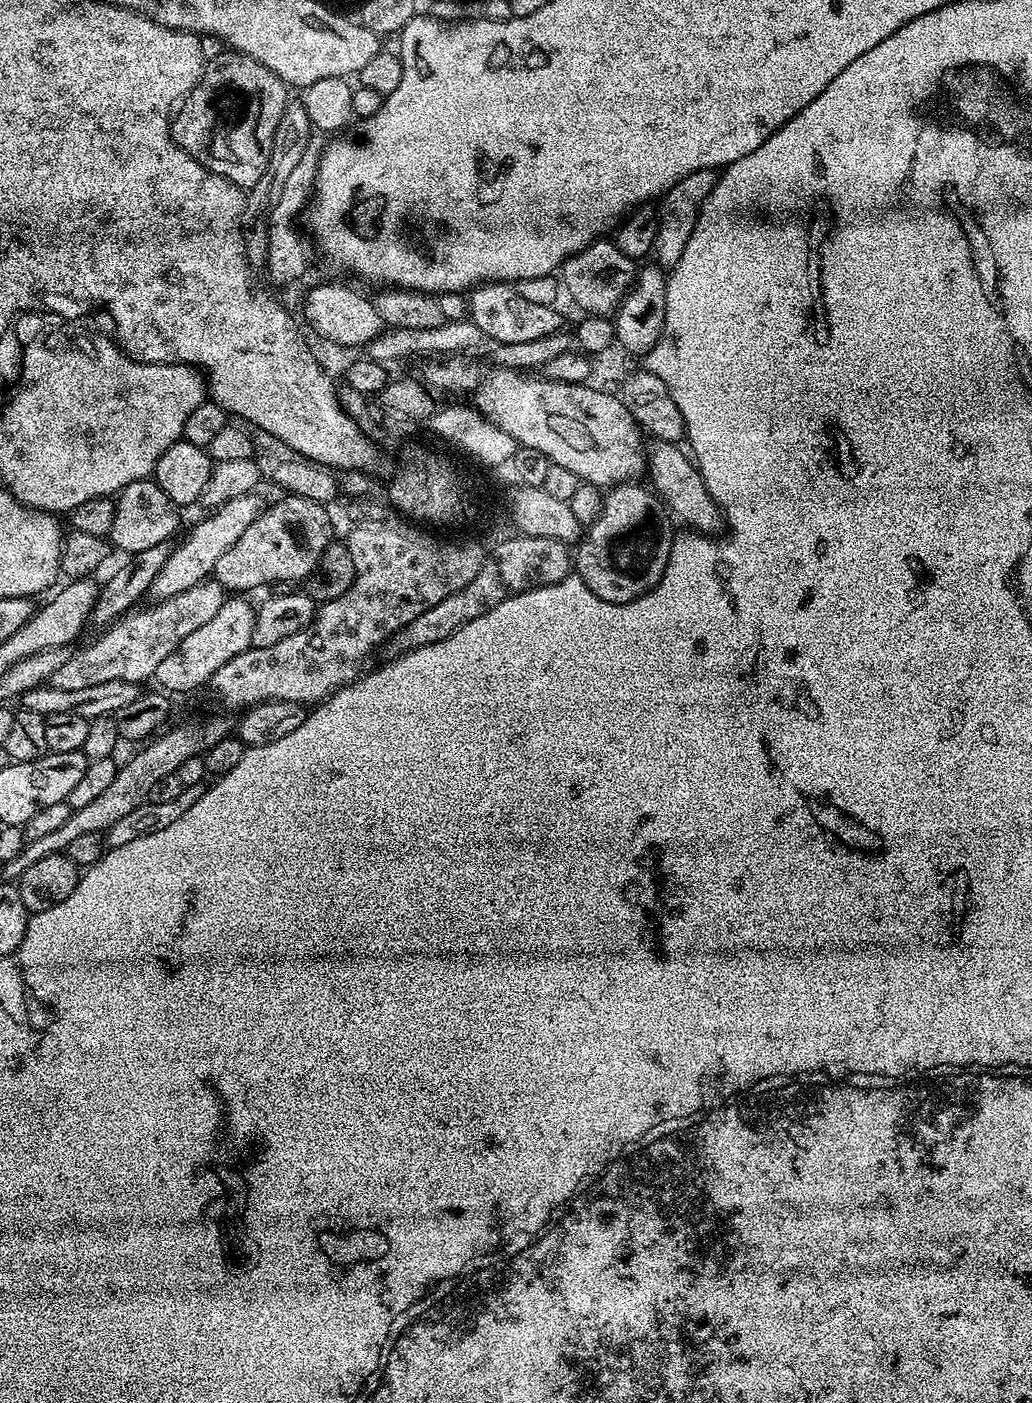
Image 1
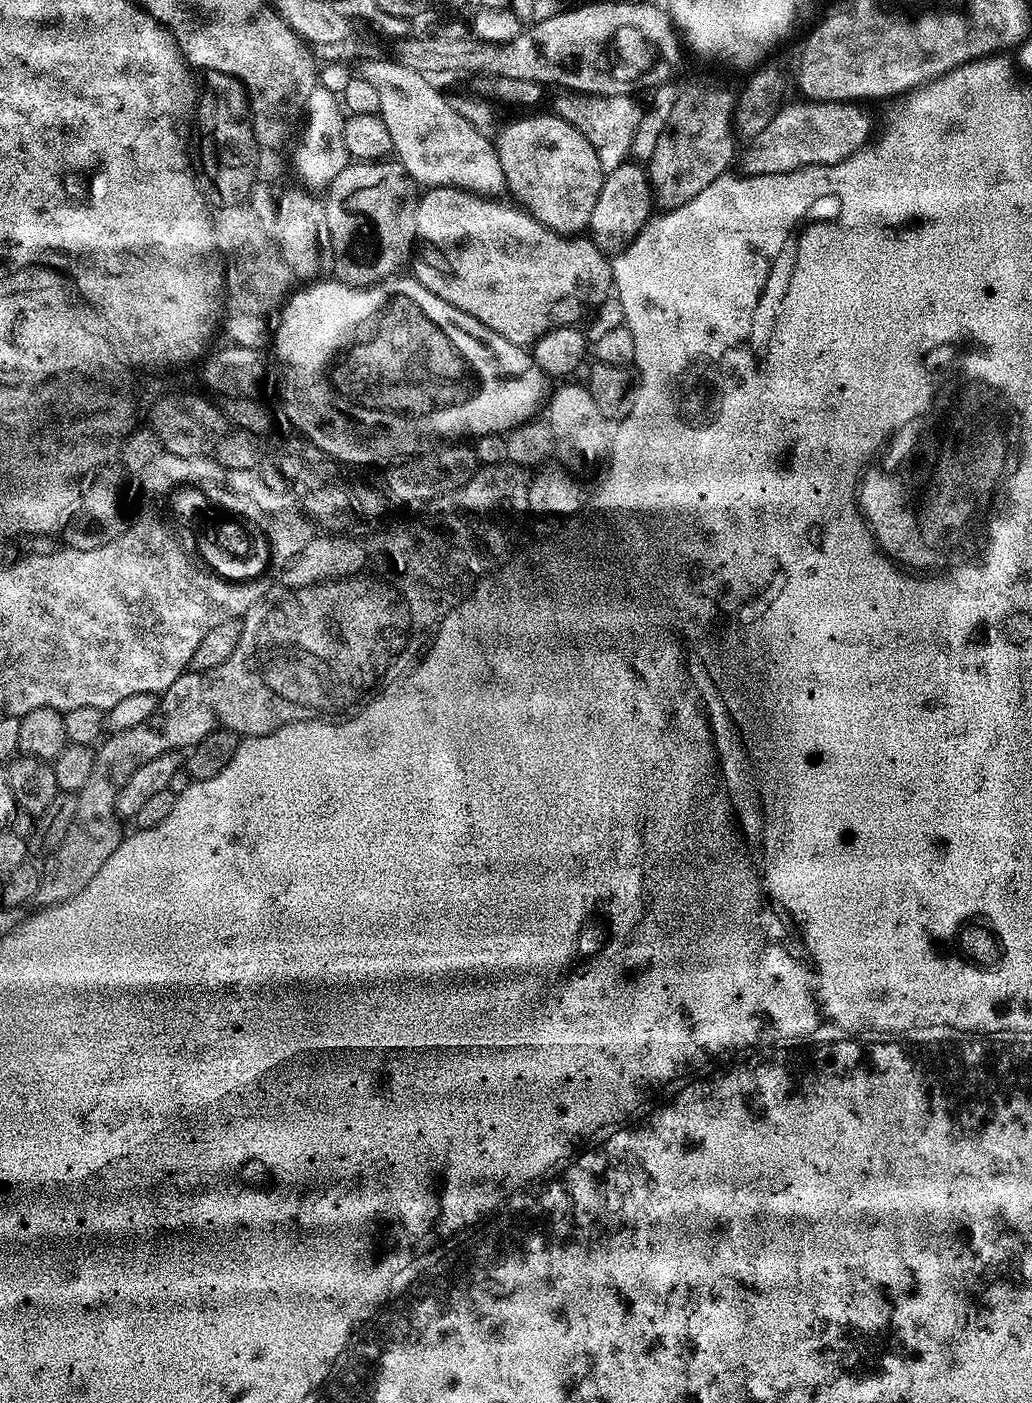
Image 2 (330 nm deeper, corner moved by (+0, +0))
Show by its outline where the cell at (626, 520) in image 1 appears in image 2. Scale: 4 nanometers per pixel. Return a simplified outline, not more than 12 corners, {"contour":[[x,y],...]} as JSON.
{"contour":[[583,383],[551,389],[546,419],[569,470],[609,455],[613,429]]}

